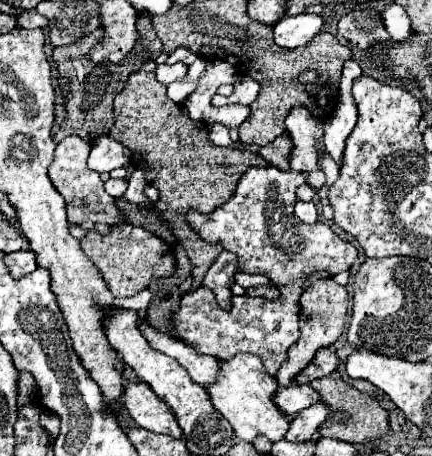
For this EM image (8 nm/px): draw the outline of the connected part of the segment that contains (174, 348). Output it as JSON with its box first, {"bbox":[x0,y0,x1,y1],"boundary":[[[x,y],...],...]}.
{"bbox":[138,319,218,387],"boundary":[[[144,319],[138,321],[138,327],[140,327],[144,339],[148,341],[148,345],[152,345],[152,349],[176,359],[198,385],[208,387],[210,383],[216,381],[216,371],[218,371],[218,359],[216,357],[202,355],[196,349],[192,349],[190,345],[182,343],[180,339],[172,339],[164,333],[156,331]]]}

